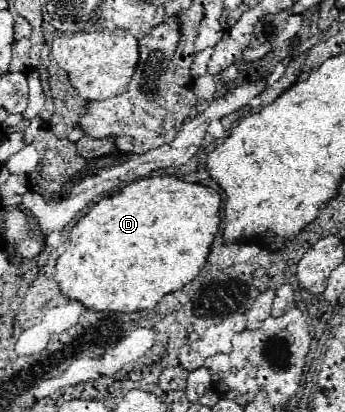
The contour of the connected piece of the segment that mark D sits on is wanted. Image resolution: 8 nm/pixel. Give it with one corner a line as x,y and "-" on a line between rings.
161,175
127,183
115,195
101,197
71,227
65,249
57,259
55,281
65,297
93,311
137,313
155,307
163,295
191,283
205,265
209,245
219,229
221,195
201,183

